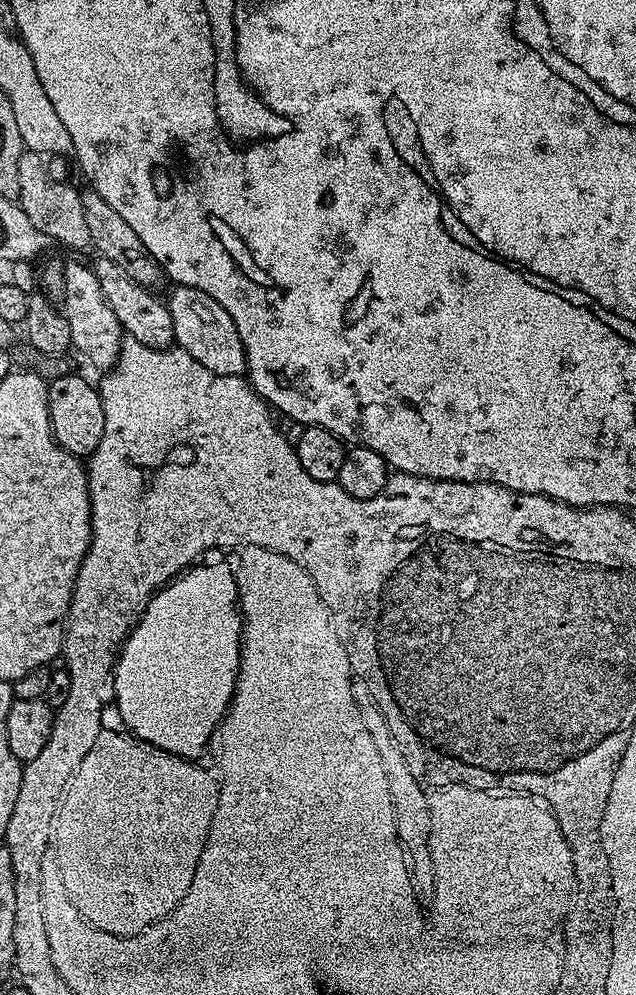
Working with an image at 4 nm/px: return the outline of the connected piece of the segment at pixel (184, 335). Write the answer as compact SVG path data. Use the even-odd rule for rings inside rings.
M181 284L175 285L171 290L173 292L166 296L166 303L172 323L173 341L183 352L190 354L190 358L194 358L194 362L202 362L202 366L206 366L206 370L210 370L214 374L244 376L248 371L246 350L242 346L238 326L234 326L234 318L230 318L230 314L226 314L226 310L222 306L218 306L218 302L214 302L214 298L210 298L210 294L206 294L202 290L187 288Z

